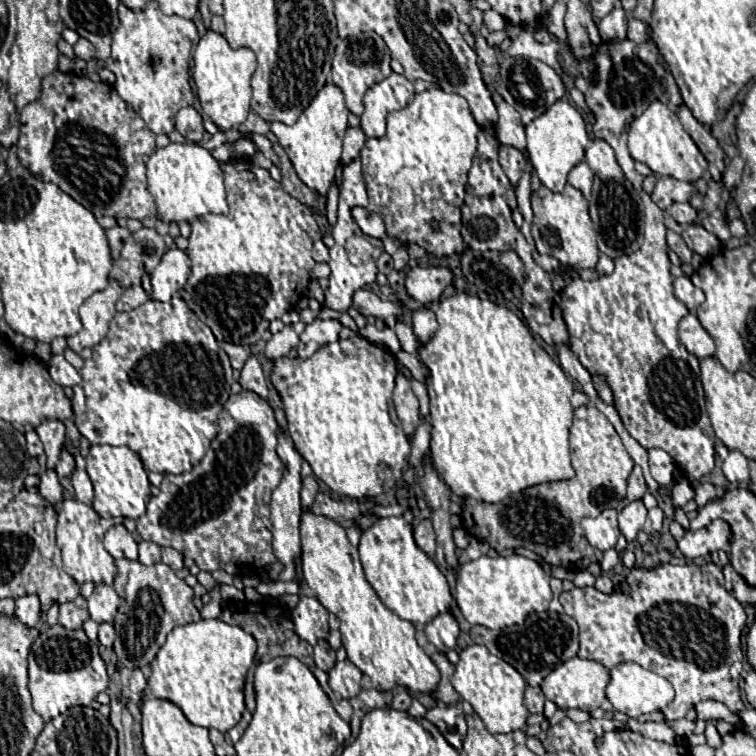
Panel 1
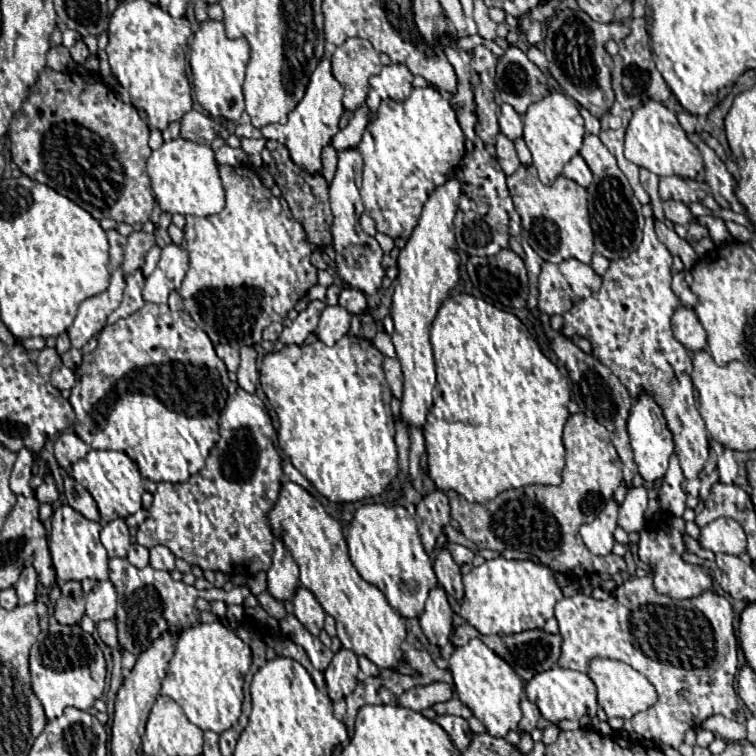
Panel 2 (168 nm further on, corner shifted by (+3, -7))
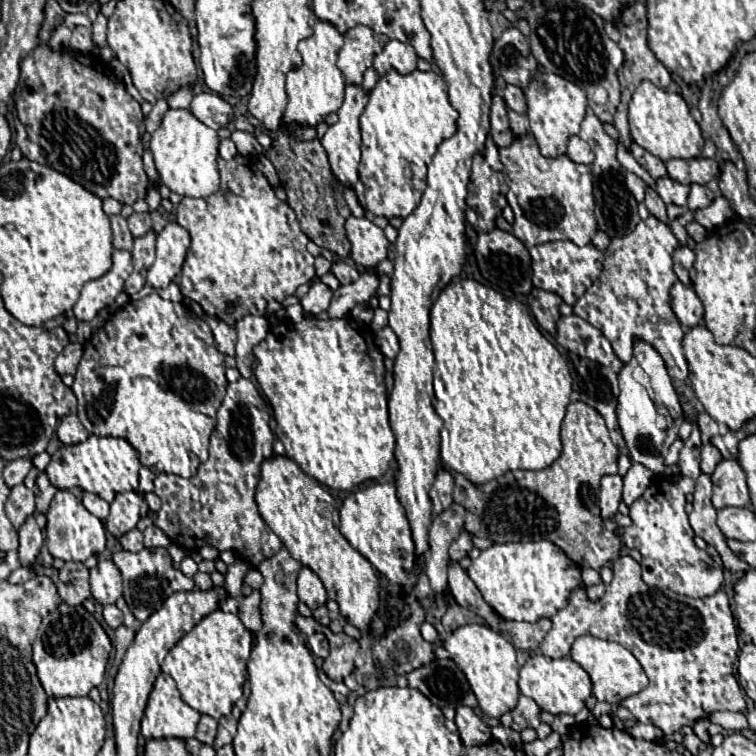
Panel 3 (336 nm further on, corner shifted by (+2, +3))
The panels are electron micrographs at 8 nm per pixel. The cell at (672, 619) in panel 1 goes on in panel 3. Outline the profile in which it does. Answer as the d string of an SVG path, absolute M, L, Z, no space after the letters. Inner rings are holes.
M623 555L613 563L613 581L607 585L607 591L599 601L591 601L585 589L577 587L571 591L567 605L557 611L551 621L553 627L539 647L541 653L547 657L569 657L571 645L581 635L615 641L637 657L649 677L649 687L633 697L627 697L621 705L627 707L639 723L653 723L665 735L673 735L679 733L685 725L693 727L695 721L709 717L713 711L745 711L743 691L733 675L739 653L738 630L729 607L729 597L721 589L715 595L693 599L669 589L649 587L641 579L641 565L633 557Z

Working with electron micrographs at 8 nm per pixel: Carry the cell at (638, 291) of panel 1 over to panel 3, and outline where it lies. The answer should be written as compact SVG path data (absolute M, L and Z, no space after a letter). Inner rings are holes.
M647 217L641 221L633 233L625 237L611 239L609 249L605 251L605 263L601 277L585 291L585 295L573 305L573 313L581 319L589 321L597 327L613 345L615 355L621 363L629 363L633 357L633 345L637 339L647 341L665 361L667 373L679 393L683 413L693 423L691 437L683 443L679 455L679 469L681 475L697 479L701 475L699 461L701 461L701 431L697 427L697 397L689 385L687 373L687 359L683 353L683 329L677 321L675 313L671 311L671 297L669 291L677 283L677 275L673 273L673 251L677 249L677 239L671 229L657 221L655 217Z

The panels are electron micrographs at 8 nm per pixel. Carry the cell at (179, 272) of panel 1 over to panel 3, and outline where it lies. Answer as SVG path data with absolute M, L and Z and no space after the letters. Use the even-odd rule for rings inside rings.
M167 223L157 235L157 259L147 271L147 285L153 289L165 289L181 271L189 245L189 233L179 223Z

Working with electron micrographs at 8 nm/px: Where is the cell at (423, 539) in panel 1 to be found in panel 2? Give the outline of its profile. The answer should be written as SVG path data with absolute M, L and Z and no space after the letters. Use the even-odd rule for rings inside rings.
M434 491L434 493L428 493L416 505L418 533L420 533L420 539L422 539L426 553L432 553L432 549L436 545L436 537L442 533L442 529L450 521L448 509L442 509L440 503L448 503L448 497L442 491Z

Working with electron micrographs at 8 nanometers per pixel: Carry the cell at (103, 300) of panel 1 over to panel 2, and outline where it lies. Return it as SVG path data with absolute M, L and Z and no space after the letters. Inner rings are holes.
M116 269L112 273L112 281L110 287L94 297L88 297L86 301L80 303L78 315L72 323L72 327L68 327L68 337L72 341L72 347L82 349L82 345L96 333L100 333L106 325L106 317L112 313L112 309L116 309L120 305L122 299L122 291L126 287L124 281L124 273L120 269Z

